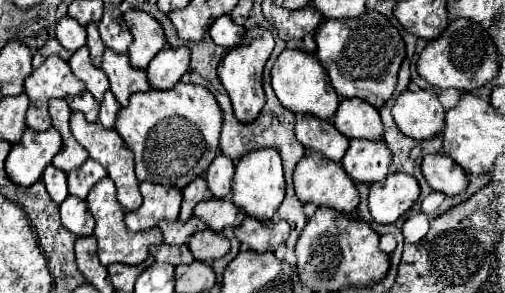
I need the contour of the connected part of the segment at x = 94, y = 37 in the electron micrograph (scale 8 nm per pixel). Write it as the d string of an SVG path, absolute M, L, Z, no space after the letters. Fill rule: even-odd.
M90 23L88 27L86 27L86 31L88 31L88 49L90 49L90 57L92 57L92 63L96 65L96 67L100 67L100 63L102 63L102 53L104 53L104 43L102 43L102 39L100 39L100 33L98 33L98 27L96 27L96 23Z

